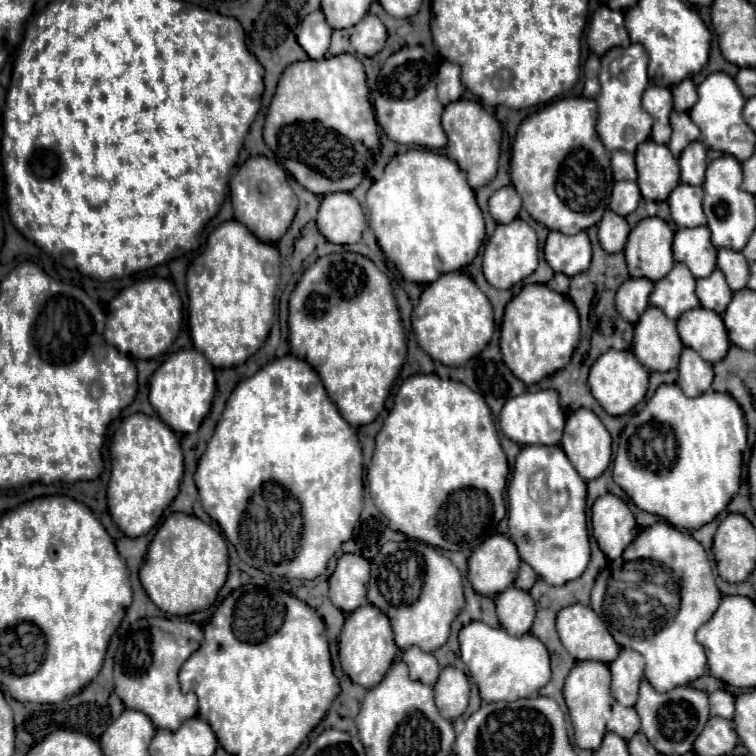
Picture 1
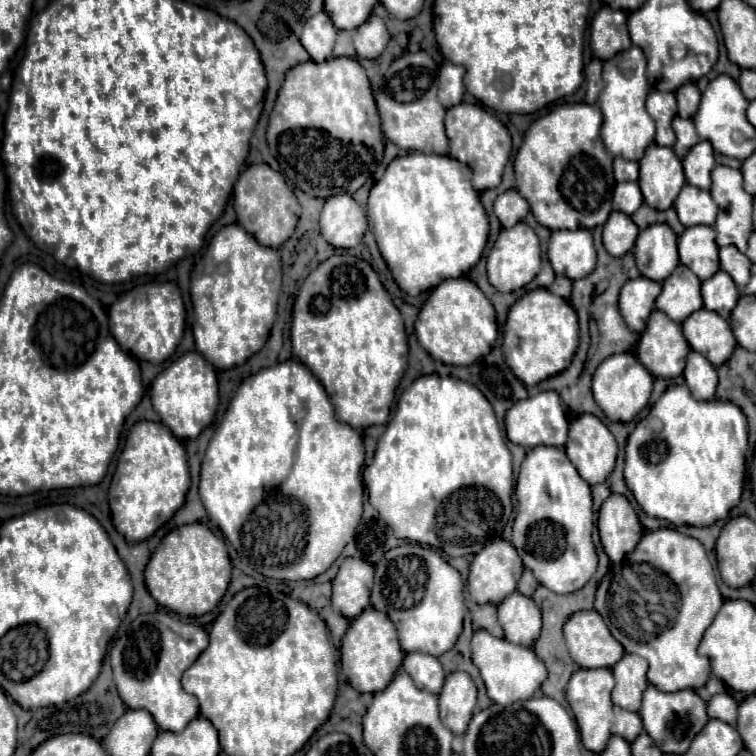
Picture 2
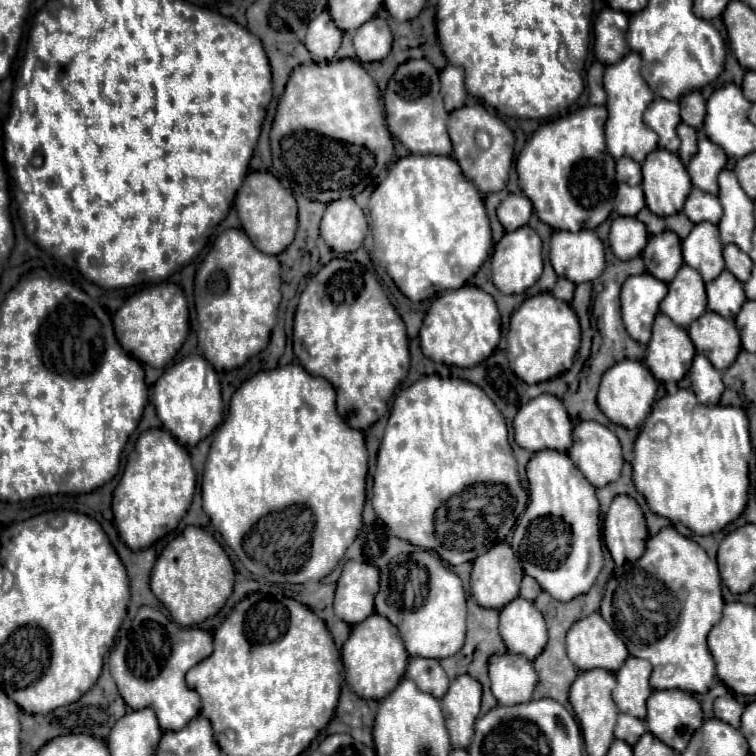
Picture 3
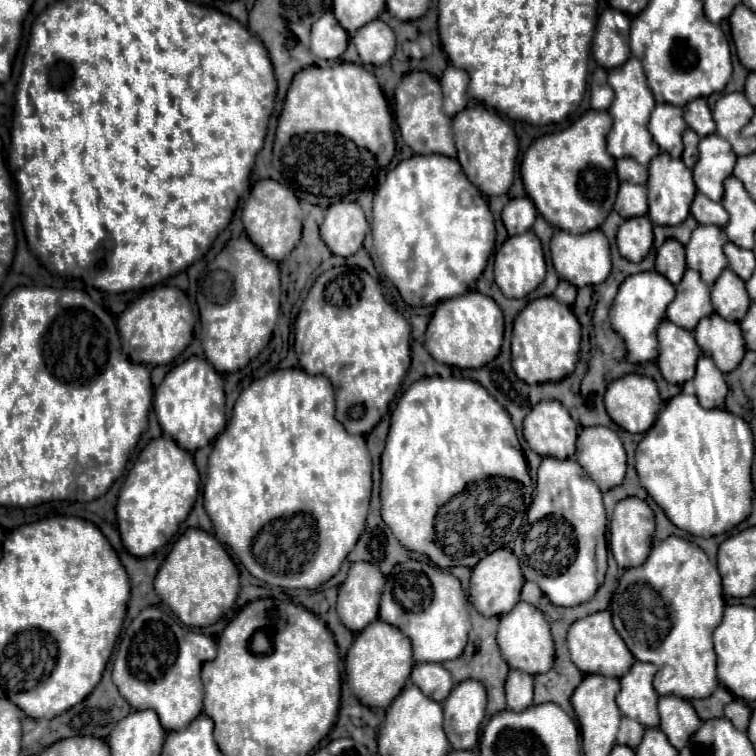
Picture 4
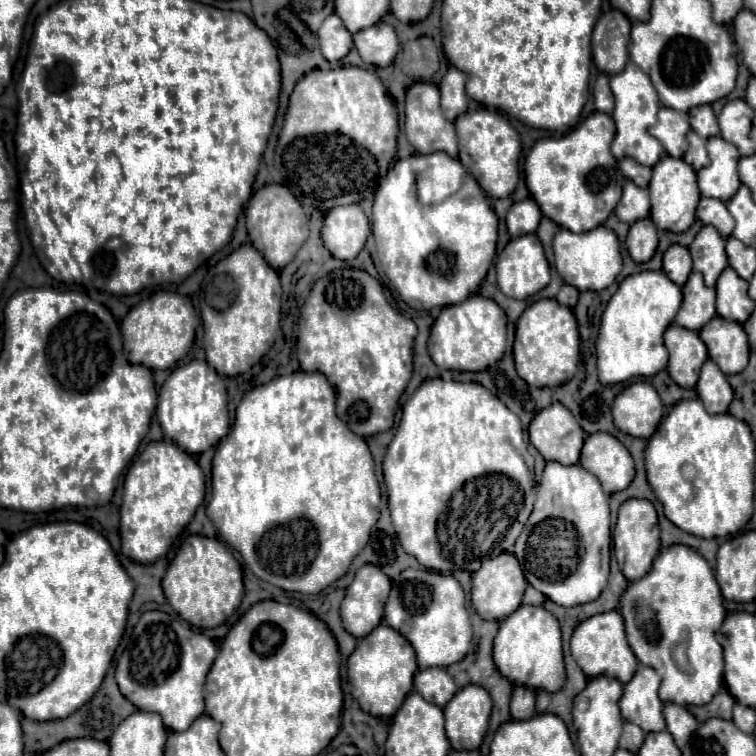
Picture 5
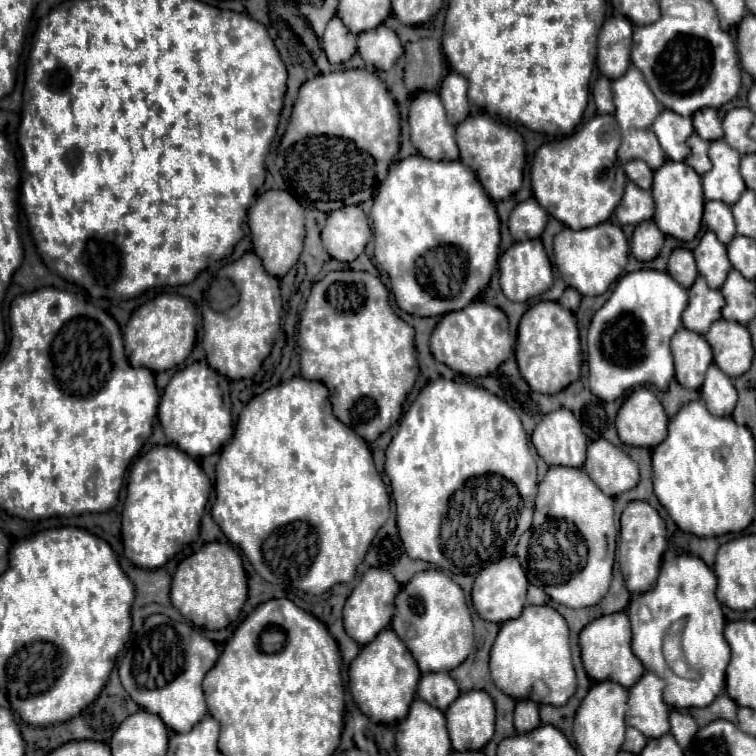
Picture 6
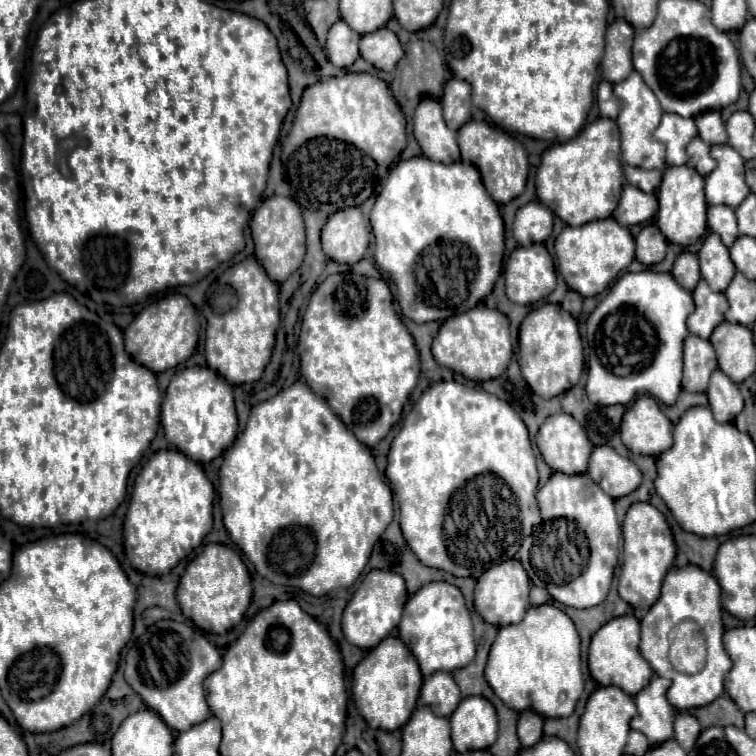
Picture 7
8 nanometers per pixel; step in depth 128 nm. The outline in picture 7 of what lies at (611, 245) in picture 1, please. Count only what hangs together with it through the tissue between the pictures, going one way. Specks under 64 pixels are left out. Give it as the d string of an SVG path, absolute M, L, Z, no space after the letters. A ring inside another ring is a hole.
M654 224L644 226L642 232L636 236L636 260L644 266L658 264L666 256L666 246L668 242Z

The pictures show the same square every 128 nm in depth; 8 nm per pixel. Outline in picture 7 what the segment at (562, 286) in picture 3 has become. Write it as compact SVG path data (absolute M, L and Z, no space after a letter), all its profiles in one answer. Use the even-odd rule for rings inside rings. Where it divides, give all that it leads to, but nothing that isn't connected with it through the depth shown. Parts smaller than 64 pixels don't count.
M568 290L568 294L566 294L566 298L562 300L562 308L566 310L566 312L570 312L572 316L578 316L580 314L580 310L582 310L582 296L578 294L578 292L572 292L572 290Z

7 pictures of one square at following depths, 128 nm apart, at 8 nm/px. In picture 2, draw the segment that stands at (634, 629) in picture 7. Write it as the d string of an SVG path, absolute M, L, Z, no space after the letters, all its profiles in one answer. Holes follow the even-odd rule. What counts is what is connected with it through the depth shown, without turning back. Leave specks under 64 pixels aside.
M596 610L576 612L564 626L564 638L580 668L612 668L624 656L622 644L610 634Z

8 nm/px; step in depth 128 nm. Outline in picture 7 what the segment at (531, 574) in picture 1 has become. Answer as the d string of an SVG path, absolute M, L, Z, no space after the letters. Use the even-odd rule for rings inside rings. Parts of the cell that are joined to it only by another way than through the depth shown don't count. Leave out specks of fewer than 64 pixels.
M532 586L532 592L530 592L530 604L532 604L532 606L540 606L540 604L546 604L546 602L550 602L548 592L546 592L544 588Z

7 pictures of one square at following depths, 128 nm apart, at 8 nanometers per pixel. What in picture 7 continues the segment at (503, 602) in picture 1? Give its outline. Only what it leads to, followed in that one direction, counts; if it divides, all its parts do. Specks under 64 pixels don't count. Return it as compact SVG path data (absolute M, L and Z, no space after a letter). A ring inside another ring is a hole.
M554 604L530 606L520 624L502 626L490 648L486 680L512 710L534 710L542 718L568 718L582 696L580 636L572 618Z

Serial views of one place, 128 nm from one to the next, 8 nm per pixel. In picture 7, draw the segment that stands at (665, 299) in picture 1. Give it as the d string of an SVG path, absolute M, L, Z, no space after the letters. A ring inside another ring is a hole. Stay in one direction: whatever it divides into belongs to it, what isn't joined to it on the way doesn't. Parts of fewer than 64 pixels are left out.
M700 280L700 284L694 288L692 294L694 294L696 310L688 318L688 330L694 336L708 340L710 334L714 332L714 328L720 322L724 322L724 314L728 310L728 300L724 294L712 292L712 288L708 288L708 284L704 280Z

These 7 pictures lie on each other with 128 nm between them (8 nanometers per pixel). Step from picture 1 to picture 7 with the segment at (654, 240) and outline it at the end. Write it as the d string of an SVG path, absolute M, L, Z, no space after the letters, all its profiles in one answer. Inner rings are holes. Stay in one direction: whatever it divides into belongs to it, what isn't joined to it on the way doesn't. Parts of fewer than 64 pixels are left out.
M682 252L676 262L674 262L674 270L672 276L676 278L676 282L686 288L686 290L694 290L698 280L700 280L700 266L698 266L698 256L692 252Z

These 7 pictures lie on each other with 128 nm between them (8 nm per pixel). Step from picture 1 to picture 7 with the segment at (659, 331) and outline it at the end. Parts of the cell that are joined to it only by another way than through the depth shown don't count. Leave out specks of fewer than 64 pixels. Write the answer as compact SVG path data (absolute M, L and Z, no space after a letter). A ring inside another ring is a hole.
M688 336L684 342L684 378L682 388L686 392L706 392L710 374L718 368L716 352L708 340Z

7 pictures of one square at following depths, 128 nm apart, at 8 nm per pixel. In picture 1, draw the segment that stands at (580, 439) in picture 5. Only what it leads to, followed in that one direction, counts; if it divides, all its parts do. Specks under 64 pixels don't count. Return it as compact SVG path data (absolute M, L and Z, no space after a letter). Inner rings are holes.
M540 390L540 392L526 392L520 396L510 398L502 412L500 412L500 430L506 438L518 442L520 446L526 444L560 444L564 432L564 410L560 408L558 392L556 390Z

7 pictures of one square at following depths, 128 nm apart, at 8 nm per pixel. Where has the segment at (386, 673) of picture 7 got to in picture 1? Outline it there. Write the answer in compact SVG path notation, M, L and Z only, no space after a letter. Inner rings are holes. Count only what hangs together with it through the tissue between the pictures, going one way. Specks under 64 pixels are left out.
M372 604L360 606L356 612L352 612L352 616L346 618L340 638L338 638L338 648L340 648L338 654L340 654L342 670L350 676L354 684L360 684L364 688L376 686L384 678L384 674L388 672L388 668L392 666L398 654L390 620L384 616L384 612L380 612L380 608Z

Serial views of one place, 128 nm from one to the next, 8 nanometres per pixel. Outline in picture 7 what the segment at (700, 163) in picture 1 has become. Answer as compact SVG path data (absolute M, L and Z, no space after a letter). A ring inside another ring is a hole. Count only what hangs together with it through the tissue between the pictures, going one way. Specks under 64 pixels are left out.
M728 144L712 146L716 168L706 176L706 202L736 208L750 194L744 180L744 158Z

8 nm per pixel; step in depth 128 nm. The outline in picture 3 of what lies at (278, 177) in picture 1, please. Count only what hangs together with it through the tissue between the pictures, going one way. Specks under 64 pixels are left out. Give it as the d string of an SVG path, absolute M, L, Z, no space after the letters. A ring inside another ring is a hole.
M250 172L238 190L236 212L242 224L242 230L248 234L252 244L264 254L278 256L294 240L298 228L298 208L294 196L270 174L270 172Z

